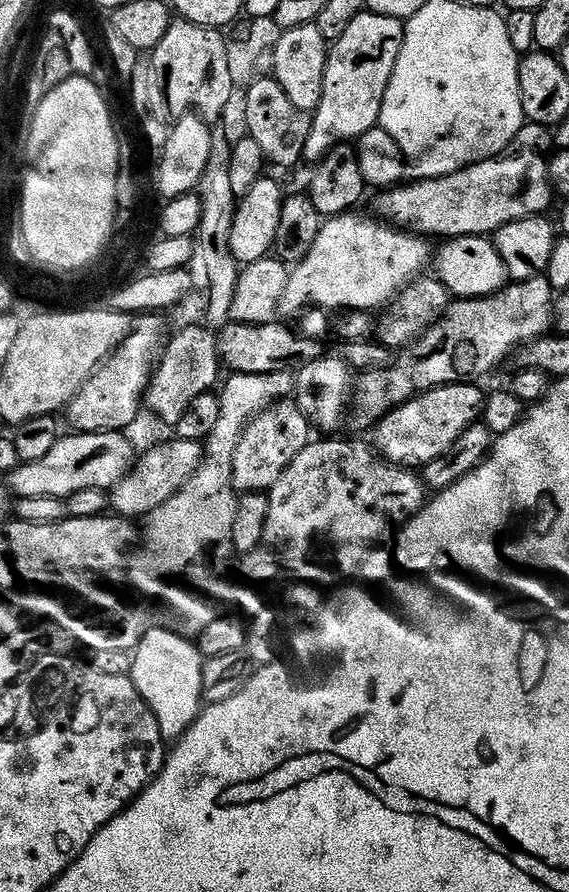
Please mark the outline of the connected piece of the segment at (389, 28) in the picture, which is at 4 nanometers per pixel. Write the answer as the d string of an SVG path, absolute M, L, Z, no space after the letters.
M365 10L350 18L350 26L342 30L339 38L331 41L322 74L322 98L318 98L318 106L311 113L310 134L306 136L305 161L319 162L336 145L355 141L356 137L361 136L366 130L377 127L382 94L386 94L386 82L390 82L390 70L394 70L394 62L398 58L403 37L403 20L386 18L386 14L374 14Z

